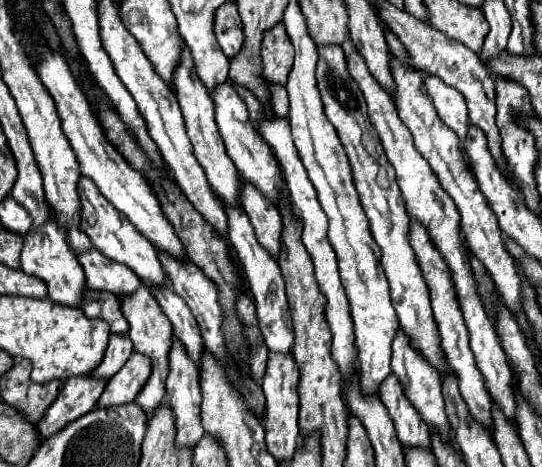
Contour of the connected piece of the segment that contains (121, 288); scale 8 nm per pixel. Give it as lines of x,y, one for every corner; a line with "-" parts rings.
91,248
87,254
79,254
77,260
85,270
87,288
91,290
107,290
115,296
121,296
133,294
141,286
133,270
127,270
127,266
119,266
119,262
103,258
103,254
99,254
99,250
95,248

